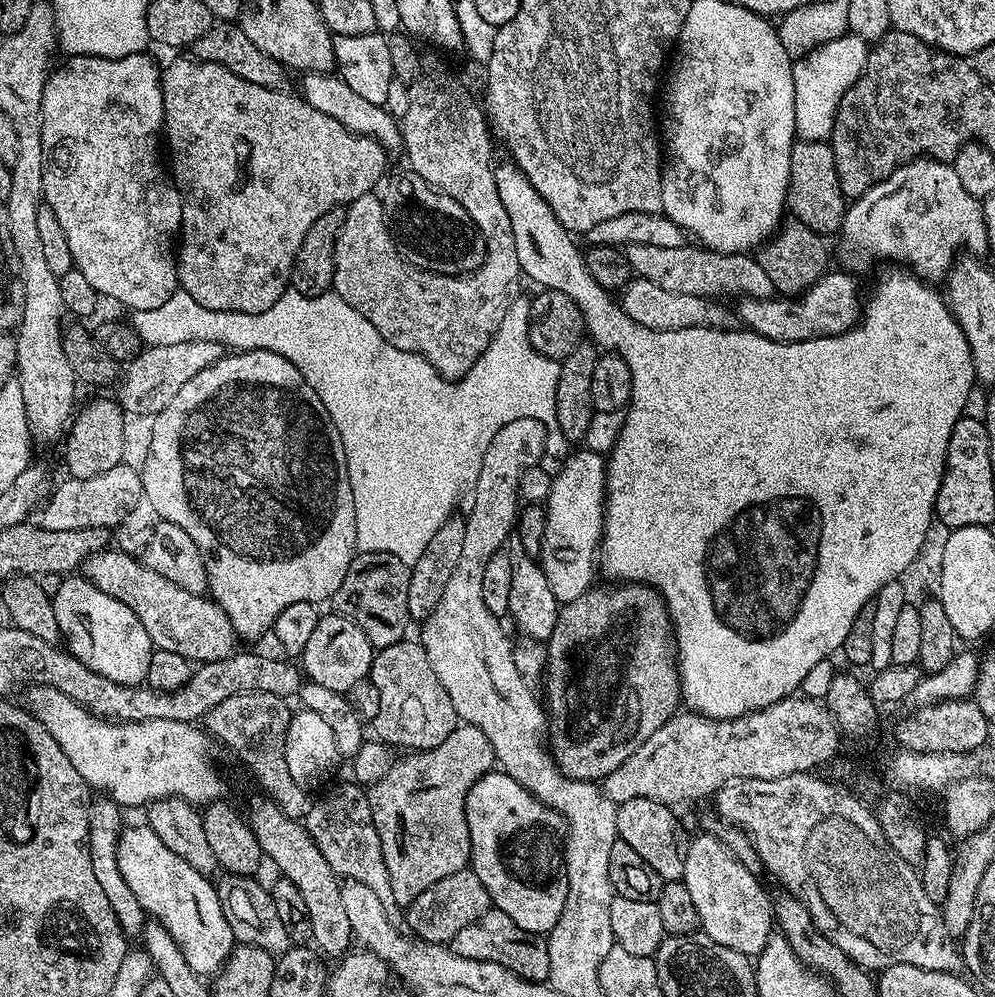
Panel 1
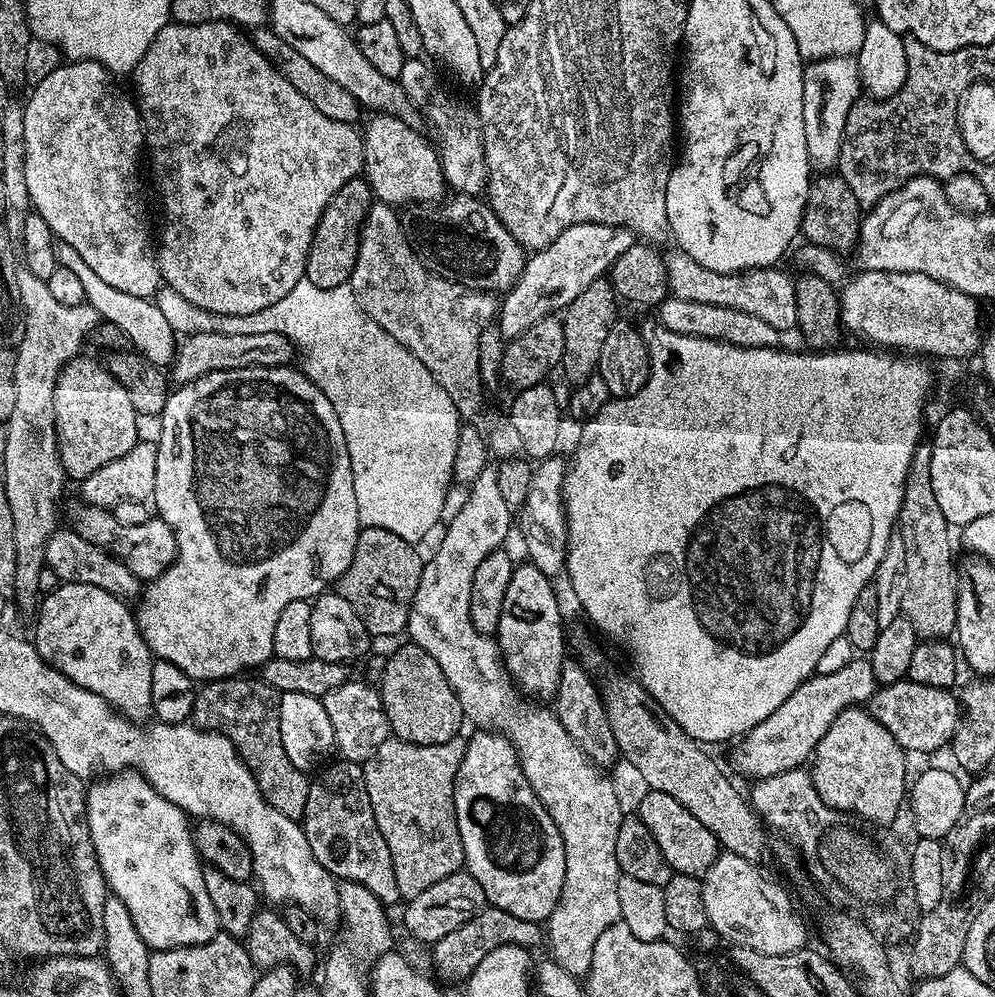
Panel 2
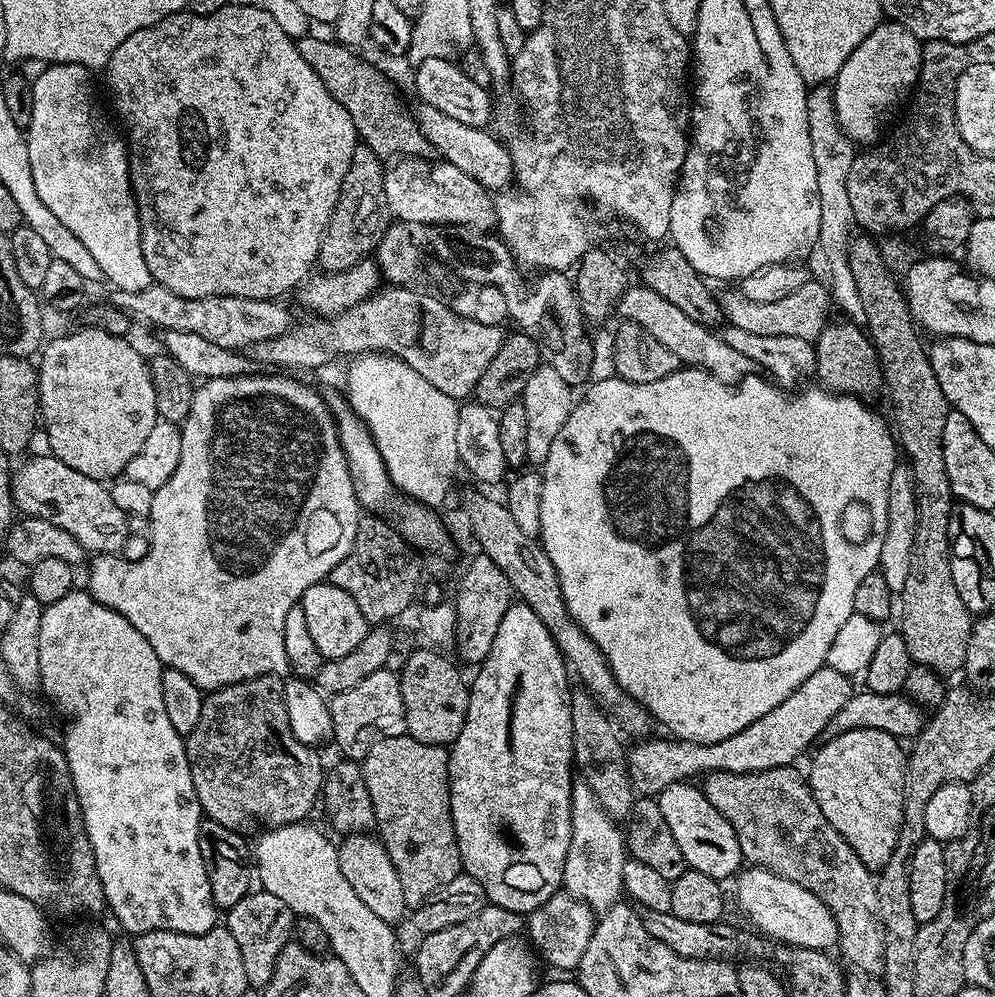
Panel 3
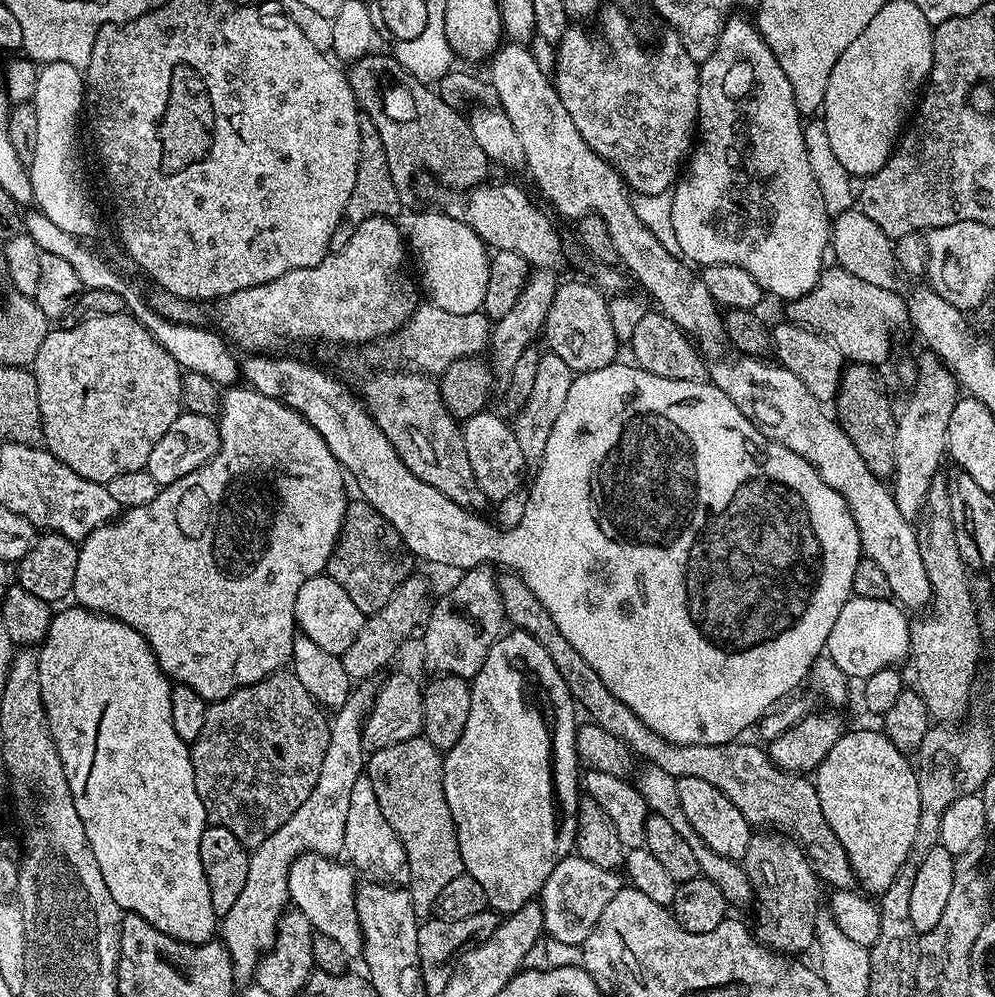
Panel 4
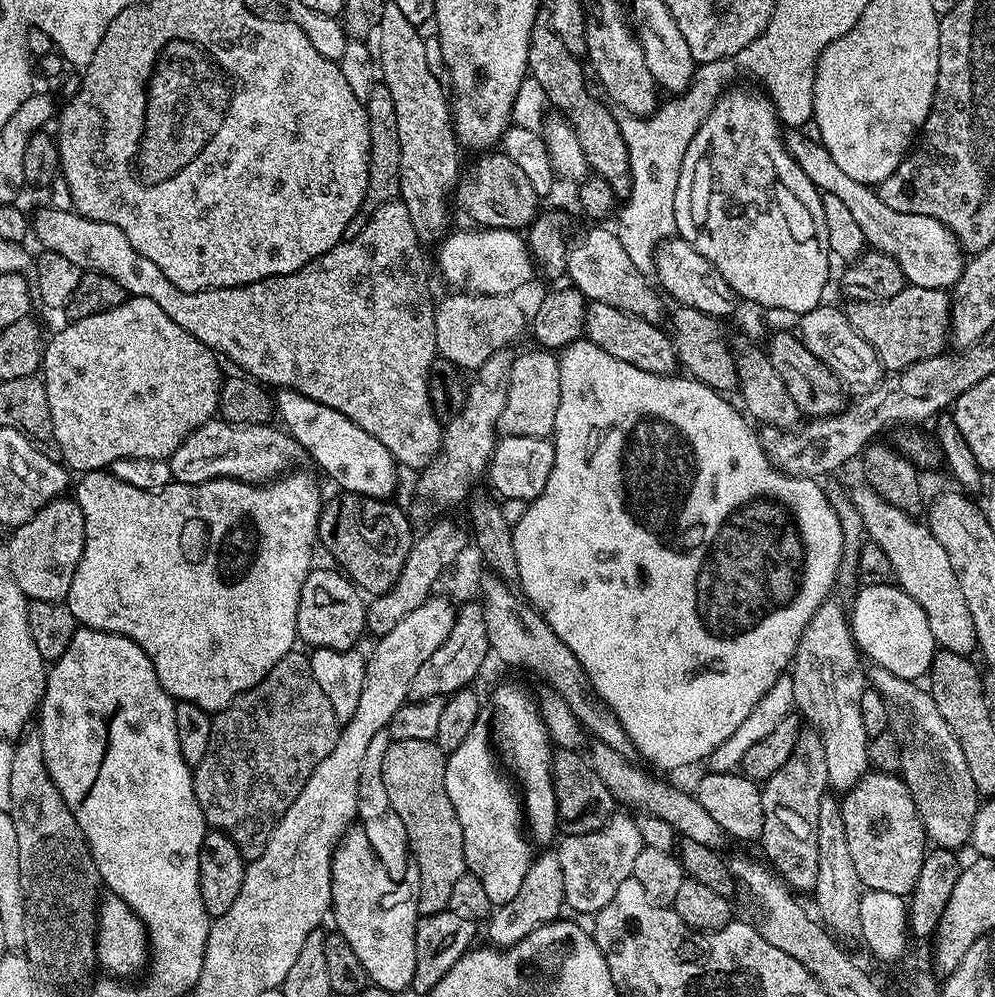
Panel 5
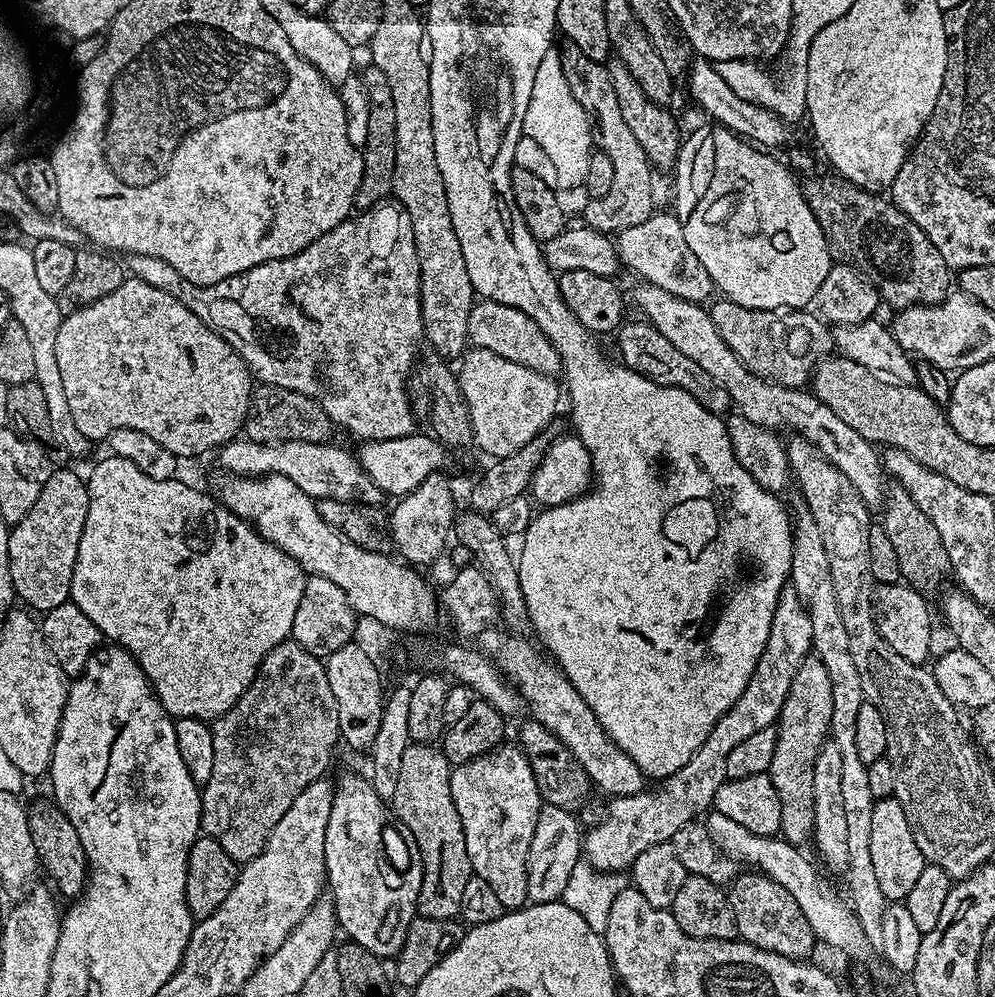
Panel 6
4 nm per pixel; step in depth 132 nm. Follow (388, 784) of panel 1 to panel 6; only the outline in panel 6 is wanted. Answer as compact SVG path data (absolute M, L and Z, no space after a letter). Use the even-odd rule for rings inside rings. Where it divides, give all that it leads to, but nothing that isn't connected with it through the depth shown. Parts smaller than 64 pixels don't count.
M409 743L406 754L402 754L398 786L394 786L394 794L390 797L391 811L392 808L396 811L397 818L401 820L399 823L406 829L418 853L418 864L424 867L416 897L419 915L443 920L455 920L459 917L462 893L466 890L466 882L470 882L474 874L470 854L466 854L466 834L462 830L462 818L458 818L454 794L450 794L452 769L453 765L448 763L439 747Z

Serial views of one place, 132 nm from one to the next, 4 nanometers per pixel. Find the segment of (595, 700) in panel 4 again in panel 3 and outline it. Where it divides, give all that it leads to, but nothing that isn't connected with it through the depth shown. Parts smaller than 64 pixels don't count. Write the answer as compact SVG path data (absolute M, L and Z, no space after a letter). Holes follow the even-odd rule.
M788 765L754 772L714 771L703 777L700 787L710 804L734 827L745 861L810 890L835 914L840 934L837 940L838 952L859 973L879 977L884 971L884 927L882 914L878 914L876 876L830 825L829 819L818 807L807 777L798 769L795 765Z

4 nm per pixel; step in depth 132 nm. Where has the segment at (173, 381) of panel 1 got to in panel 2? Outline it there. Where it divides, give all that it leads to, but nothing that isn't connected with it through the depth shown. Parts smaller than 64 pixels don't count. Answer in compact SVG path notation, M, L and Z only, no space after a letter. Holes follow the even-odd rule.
M194 332L185 335L179 341L175 357L170 365L170 376L177 385L182 385L202 378L211 372L221 372L222 370L283 368L293 363L292 356L294 357L294 345L282 334Z

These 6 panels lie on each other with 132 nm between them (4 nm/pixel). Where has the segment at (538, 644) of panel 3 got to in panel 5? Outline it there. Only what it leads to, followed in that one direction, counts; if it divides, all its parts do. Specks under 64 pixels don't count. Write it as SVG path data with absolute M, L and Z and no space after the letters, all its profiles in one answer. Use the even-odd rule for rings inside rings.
M472 728L470 734L466 734L466 738L462 738L462 746L458 746L458 750L447 753L447 757L446 774L444 775L446 794L450 794L450 802L454 802L454 814L458 814L458 822L462 826L464 857L468 863L468 872L474 878L478 878L478 882L482 882L482 887L486 889L486 895L490 897L493 906L510 902L510 898L514 898L514 894L518 894L522 881L526 879L526 870L530 870L534 859L534 848L533 845L520 840L520 812L516 812L516 800L512 800L512 792L508 792L508 784L504 784L504 780L500 780L500 772L496 772L496 768L492 768L492 756L488 756L488 740L484 740L484 728Z

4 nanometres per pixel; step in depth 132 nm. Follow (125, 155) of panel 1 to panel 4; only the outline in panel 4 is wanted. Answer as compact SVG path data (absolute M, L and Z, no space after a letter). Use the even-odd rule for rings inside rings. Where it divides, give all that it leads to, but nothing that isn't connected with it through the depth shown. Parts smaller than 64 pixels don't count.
M50 62L43 65L37 74L37 88L31 98L32 105L38 110L38 146L34 150L34 158L31 164L28 165L28 173L30 174L30 186L32 187L32 199L35 207L40 207L40 212L46 219L52 223L51 227L55 230L66 230L66 234L74 234L81 238L89 238L96 232L96 208L92 205L92 200L88 197L88 192L84 189L84 184L80 181L80 168L76 165L76 123L81 123L82 113L86 108L86 76L83 71L74 66L70 66L70 62Z

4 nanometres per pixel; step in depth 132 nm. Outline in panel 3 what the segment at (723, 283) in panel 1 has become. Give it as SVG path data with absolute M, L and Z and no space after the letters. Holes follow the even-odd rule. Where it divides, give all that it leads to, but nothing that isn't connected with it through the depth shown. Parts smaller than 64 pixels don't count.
M809 278L806 286L798 286L798 290L778 302L750 302L750 298L746 298L746 294L739 290L719 293L718 299L729 325L753 334L793 335L795 338L804 338L811 342L815 342L823 330L829 319L828 307L833 307L834 304L827 283L820 281L819 284L816 278Z

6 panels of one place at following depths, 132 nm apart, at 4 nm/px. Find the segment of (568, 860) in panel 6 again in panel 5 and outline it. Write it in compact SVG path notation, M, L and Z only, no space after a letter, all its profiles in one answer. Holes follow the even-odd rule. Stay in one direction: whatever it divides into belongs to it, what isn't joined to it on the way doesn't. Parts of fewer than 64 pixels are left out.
M549 850L535 857L526 870L526 879L522 881L522 886L510 902L499 905L491 913L487 921L488 936L497 949L503 950L511 948L512 945L522 942L528 934L538 930L538 926L548 924L551 920L557 919L561 915L560 911L565 911L564 887L562 886L562 862L558 862L558 854L555 850Z

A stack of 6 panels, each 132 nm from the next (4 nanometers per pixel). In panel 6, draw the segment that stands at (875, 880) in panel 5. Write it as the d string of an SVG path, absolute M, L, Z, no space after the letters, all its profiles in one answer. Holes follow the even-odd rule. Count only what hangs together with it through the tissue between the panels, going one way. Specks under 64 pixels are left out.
M877 799L873 803L873 813L870 814L870 863L874 866L874 878L878 878L878 890L882 890L885 901L888 902L904 901L918 879L918 874L922 874L925 860L922 852L918 850L917 843L914 842L910 825L906 822L905 811L896 799Z

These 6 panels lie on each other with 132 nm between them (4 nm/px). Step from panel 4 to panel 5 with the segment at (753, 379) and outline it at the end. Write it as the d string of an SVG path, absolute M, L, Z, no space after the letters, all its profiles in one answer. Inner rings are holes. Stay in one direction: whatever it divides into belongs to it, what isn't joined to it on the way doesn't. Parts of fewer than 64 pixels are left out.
M860 482L850 495L858 514L864 523L867 539L882 546L886 558L890 558L892 575L895 583L922 610L926 610L926 622L930 622L930 634L934 634L937 645L943 651L953 652L959 656L968 656L977 651L974 618L970 616L970 606L962 595L962 586L954 578L954 566L950 566L950 554L942 550L938 538L928 528L927 523L920 524L909 513L896 506L890 506L867 482Z

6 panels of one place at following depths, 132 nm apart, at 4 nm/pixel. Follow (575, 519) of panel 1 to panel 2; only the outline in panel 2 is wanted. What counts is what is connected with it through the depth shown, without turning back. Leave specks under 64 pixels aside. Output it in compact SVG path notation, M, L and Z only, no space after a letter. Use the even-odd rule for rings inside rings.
M553 454L547 460L535 465L530 495L518 513L518 532L524 535L524 548L528 551L527 559L542 574L550 578L565 571L568 562L568 517L564 515L564 473L566 460L560 454Z

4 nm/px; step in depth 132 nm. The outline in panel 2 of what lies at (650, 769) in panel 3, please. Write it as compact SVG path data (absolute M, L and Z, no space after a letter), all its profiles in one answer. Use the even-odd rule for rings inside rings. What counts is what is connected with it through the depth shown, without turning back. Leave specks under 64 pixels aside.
M853 658L842 670L834 670L834 674L813 674L770 718L762 718L758 726L739 737L737 744L740 745L732 752L733 766L742 775L757 781L807 765L818 742L822 742L822 734L830 730L830 722L834 722L842 710L867 705L877 687L874 670L866 658Z

